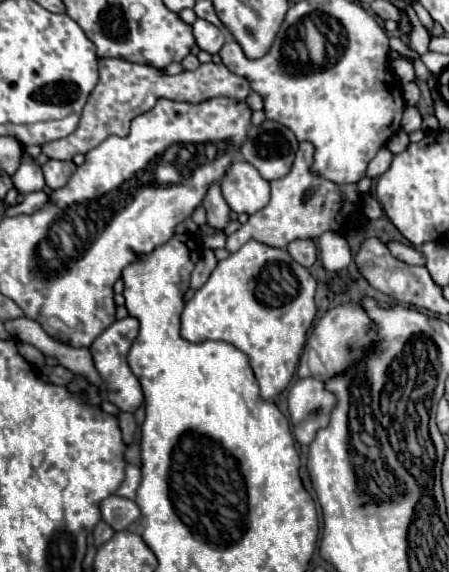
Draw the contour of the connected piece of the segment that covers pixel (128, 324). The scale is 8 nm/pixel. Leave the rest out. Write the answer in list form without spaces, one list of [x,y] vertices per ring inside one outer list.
[[[126,316],[124,320],[116,320],[110,328],[106,328],[90,346],[90,352],[92,352],[92,358],[94,358],[94,366],[98,368],[102,380],[106,380],[108,400],[112,404],[116,404],[120,410],[126,410],[126,412],[134,412],[142,404],[140,382],[132,374],[128,364],[126,364],[128,350],[130,350],[130,346],[132,346],[136,336],[138,336],[138,320],[132,318],[132,316]]]

